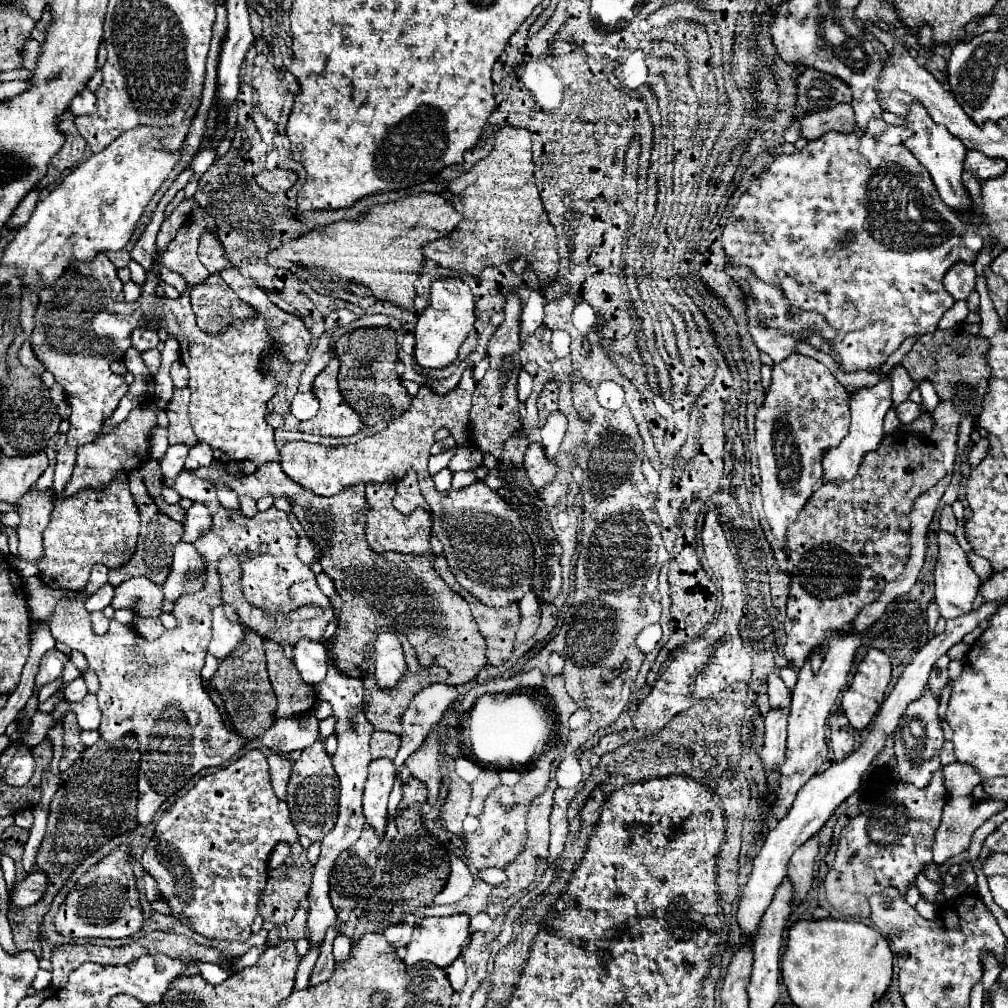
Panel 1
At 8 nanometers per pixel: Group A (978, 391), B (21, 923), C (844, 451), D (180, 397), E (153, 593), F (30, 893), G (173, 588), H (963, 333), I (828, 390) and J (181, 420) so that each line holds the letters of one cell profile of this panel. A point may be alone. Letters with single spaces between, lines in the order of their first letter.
A H
B
C
D J
E
F
G
I

